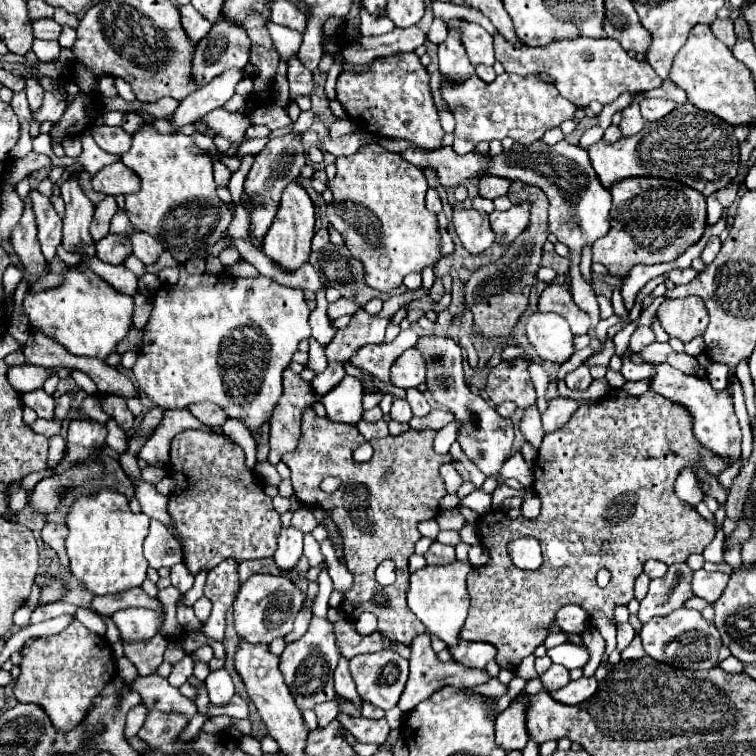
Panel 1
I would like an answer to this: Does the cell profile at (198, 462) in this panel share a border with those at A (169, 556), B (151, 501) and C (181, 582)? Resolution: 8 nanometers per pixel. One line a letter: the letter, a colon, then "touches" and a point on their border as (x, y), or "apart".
A: touches (178, 542)
B: touches (167, 513)
C: touches (187, 568)

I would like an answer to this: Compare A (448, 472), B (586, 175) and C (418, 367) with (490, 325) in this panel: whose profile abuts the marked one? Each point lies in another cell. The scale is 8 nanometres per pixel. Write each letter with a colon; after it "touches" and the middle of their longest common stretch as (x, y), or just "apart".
A: apart
B: touches (546, 196)
C: apart

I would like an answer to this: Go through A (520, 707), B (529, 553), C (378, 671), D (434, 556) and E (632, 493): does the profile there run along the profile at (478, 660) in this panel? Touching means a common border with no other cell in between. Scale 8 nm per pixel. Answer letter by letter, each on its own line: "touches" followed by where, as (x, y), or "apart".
A: apart
B: apart
C: apart
D: apart
E: touches (483, 642)

